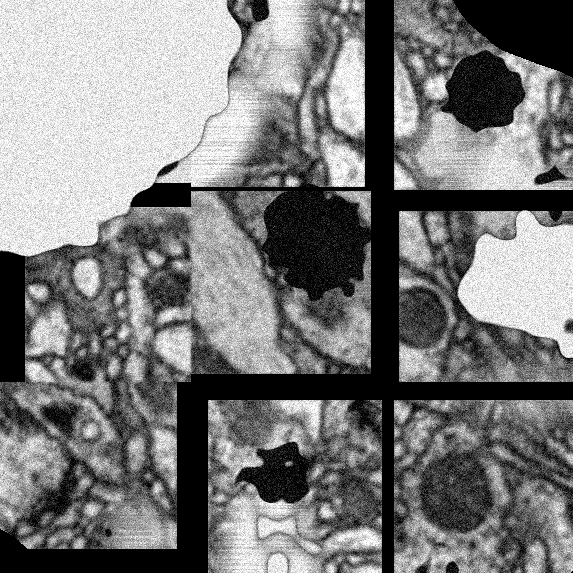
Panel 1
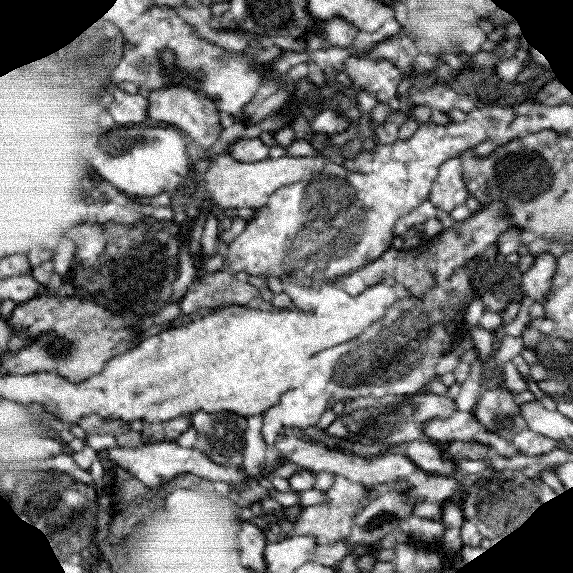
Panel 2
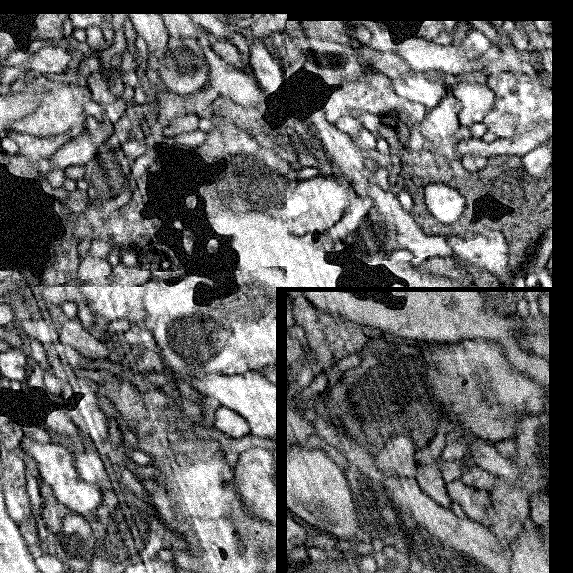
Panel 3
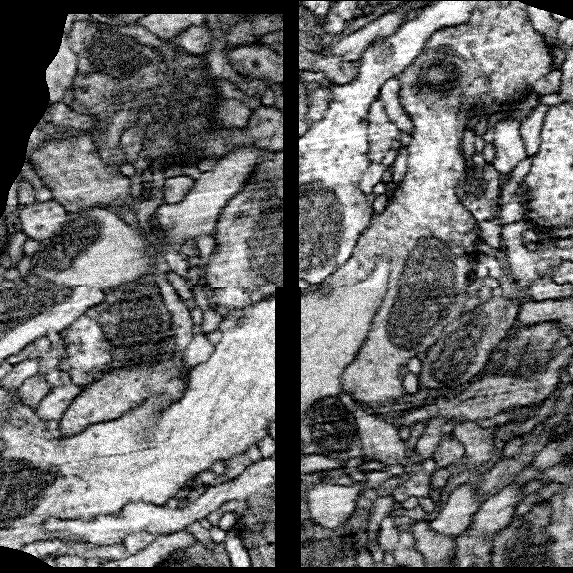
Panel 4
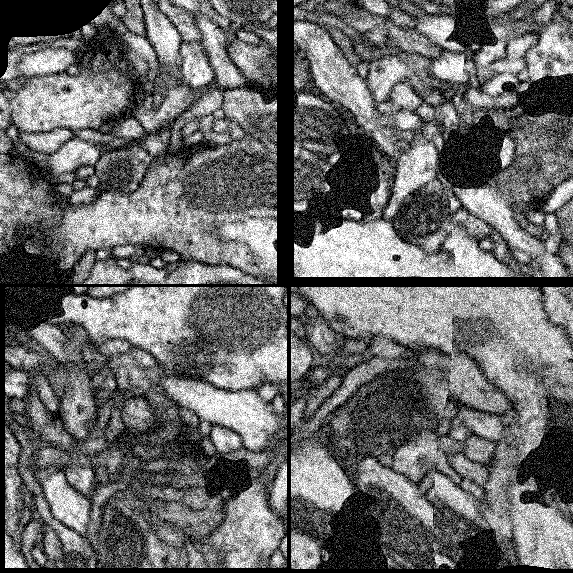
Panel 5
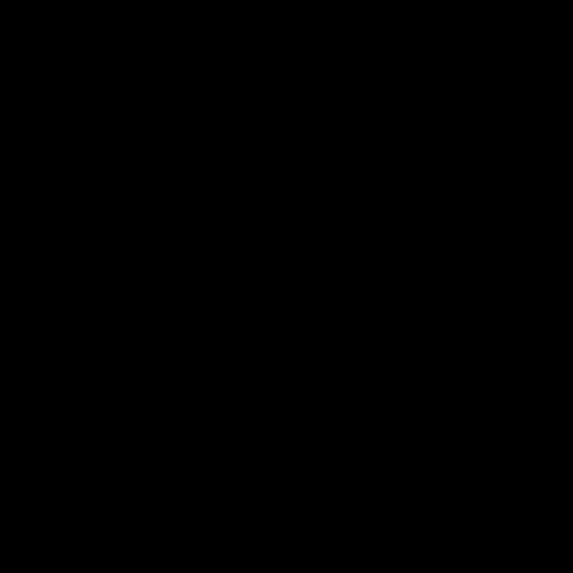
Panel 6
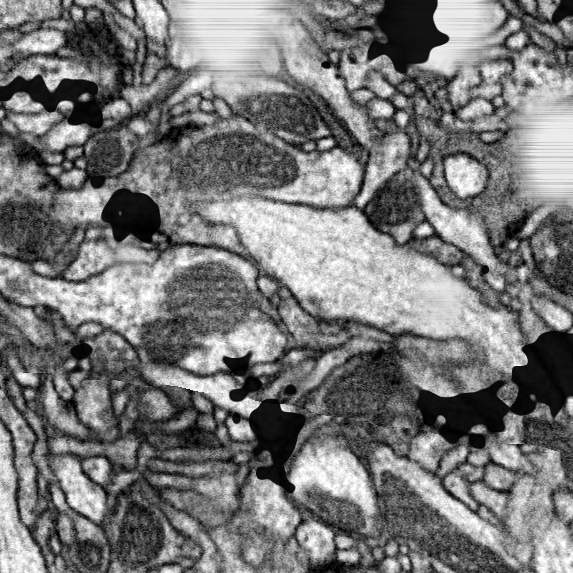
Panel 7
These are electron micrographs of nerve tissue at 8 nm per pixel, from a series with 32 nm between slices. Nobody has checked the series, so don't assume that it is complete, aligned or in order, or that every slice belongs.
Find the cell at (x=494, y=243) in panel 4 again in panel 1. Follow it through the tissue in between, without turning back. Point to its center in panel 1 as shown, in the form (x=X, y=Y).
(x=326, y=512)

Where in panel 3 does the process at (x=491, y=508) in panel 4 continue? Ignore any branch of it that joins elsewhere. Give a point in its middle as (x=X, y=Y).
(x=423, y=55)

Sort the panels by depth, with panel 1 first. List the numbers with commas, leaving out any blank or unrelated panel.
1, 3, 2, 7, 5, 4

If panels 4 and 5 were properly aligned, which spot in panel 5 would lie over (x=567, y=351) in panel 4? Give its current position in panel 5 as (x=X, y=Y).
(x=250, y=28)

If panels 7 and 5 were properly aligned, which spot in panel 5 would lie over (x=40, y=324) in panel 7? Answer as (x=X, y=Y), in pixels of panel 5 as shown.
(x=65, y=341)

